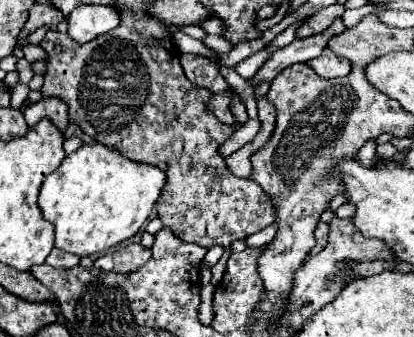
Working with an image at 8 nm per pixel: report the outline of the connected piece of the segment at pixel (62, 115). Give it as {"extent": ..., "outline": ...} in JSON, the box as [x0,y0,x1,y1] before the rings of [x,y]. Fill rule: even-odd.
{"extent":[24,98,68,132],"outline":[[[58,98],[40,100],[24,110],[24,118],[26,118],[28,126],[36,126],[42,118],[48,118],[52,124],[58,126],[58,130],[64,132],[68,126],[68,108]]]}

